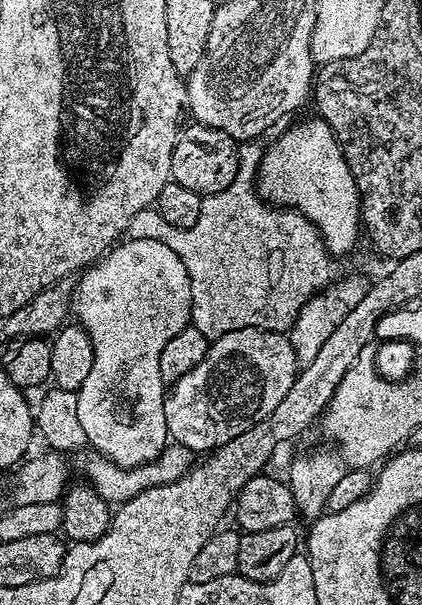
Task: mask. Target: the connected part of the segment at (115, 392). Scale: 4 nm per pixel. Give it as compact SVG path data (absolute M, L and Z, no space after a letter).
M127 238L104 252L78 280L71 297L71 312L93 342L93 370L89 370L89 378L85 378L77 393L78 419L90 447L123 468L139 468L158 458L169 444L163 409L161 348L173 334L188 327L191 319L189 274L181 258L165 242Z

